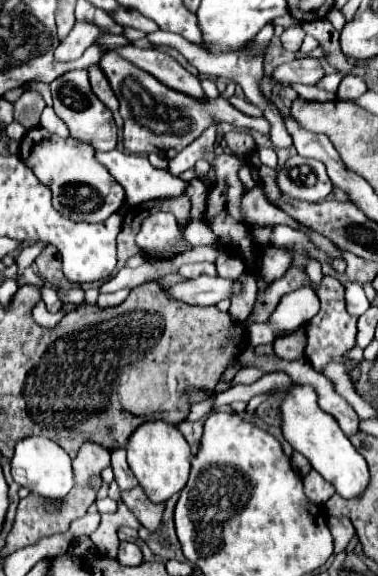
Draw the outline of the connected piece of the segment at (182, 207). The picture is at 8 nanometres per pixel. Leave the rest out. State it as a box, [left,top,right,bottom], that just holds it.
[161,197,191,229]

